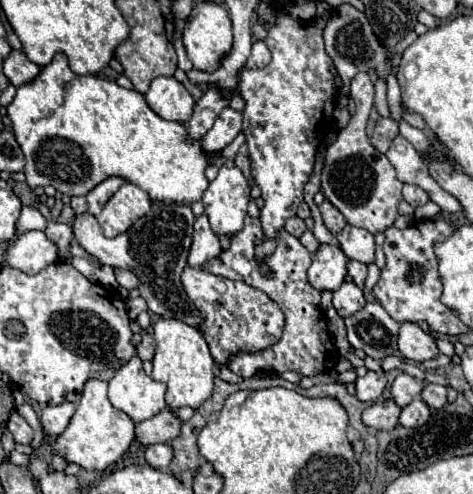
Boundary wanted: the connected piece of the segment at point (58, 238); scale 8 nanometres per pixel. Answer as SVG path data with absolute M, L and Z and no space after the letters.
M49 221L47 229L45 229L45 235L57 245L57 249L59 249L59 259L61 259L61 261L67 261L69 255L71 255L69 249L71 249L71 239L73 239L73 233L71 233L69 225Z

